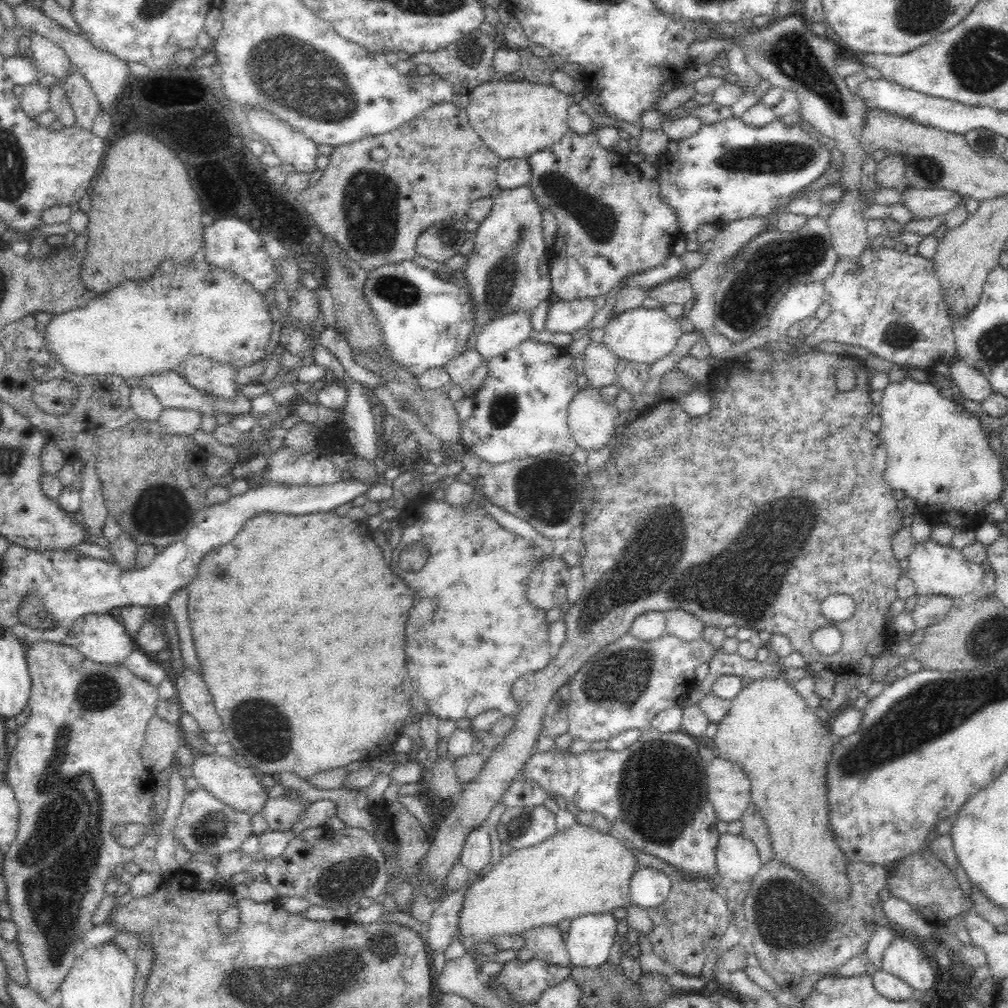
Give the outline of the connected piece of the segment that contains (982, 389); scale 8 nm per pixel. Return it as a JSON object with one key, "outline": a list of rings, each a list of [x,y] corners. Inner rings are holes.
{"outline":[[[956,358],[950,365],[951,380],[960,389],[963,397],[982,403],[993,392],[989,381],[980,370],[967,366]]]}

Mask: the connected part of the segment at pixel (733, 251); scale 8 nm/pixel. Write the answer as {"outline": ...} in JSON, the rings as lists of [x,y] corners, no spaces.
{"outline":[[[750,216],[742,220],[732,220],[718,226],[717,234],[713,239],[714,245],[706,254],[703,263],[696,269],[688,271],[688,279],[692,285],[693,292],[696,294],[696,300],[689,312],[689,320],[692,321],[696,332],[701,332],[703,338],[715,333],[714,327],[714,309],[715,309],[715,290],[719,282],[724,278],[726,272],[725,265],[736,257],[738,251],[747,244],[747,242],[765,230],[768,223],[764,216]]]}

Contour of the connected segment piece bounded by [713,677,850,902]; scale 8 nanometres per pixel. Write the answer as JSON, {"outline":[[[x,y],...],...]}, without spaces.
{"outline":[[[758,678],[758,680],[752,680],[751,683],[745,685],[742,690],[736,694],[736,698],[730,700],[730,710],[728,710],[728,714],[726,714],[717,725],[717,733],[713,738],[715,743],[715,754],[718,757],[728,759],[733,763],[736,763],[738,766],[741,766],[744,769],[744,772],[748,775],[751,784],[751,802],[755,804],[756,809],[758,809],[758,812],[760,812],[760,815],[763,817],[766,827],[768,827],[775,860],[792,867],[792,869],[804,875],[808,881],[823,892],[824,896],[831,898],[834,902],[836,902],[836,900],[844,900],[844,898],[848,898],[848,894],[850,894],[850,881],[848,881],[849,879],[847,876],[847,865],[849,862],[846,861],[846,857],[844,857],[844,853],[840,850],[839,843],[835,836],[833,836],[833,832],[831,832],[829,826],[826,766],[828,766],[828,758],[830,758],[830,754],[832,754],[834,741],[831,739],[824,719],[818,718],[815,711],[808,708],[804,699],[793,689],[787,678]]]}

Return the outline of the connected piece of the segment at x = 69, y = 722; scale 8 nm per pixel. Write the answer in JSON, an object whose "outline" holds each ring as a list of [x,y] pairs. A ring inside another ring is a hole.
{"outline":[[[40,640],[36,644],[26,647],[26,662],[30,678],[32,679],[32,688],[28,705],[30,705],[31,713],[24,725],[19,725],[15,730],[18,736],[17,744],[10,749],[10,756],[6,758],[5,781],[14,789],[17,802],[20,806],[19,830],[17,831],[14,843],[5,848],[4,856],[4,879],[8,886],[7,902],[12,910],[12,921],[18,929],[19,938],[17,942],[18,949],[24,958],[24,965],[28,969],[28,986],[31,990],[36,991],[44,1000],[48,1000],[54,992],[59,988],[63,978],[67,976],[71,966],[78,958],[79,951],[78,941],[82,938],[85,930],[93,927],[91,924],[92,914],[98,908],[98,904],[104,898],[106,890],[105,886],[109,882],[109,878],[113,870],[118,864],[130,864],[132,862],[140,866],[141,871],[160,875],[160,868],[155,859],[155,849],[157,846],[157,836],[153,830],[154,820],[152,815],[152,804],[154,795],[153,771],[144,766],[141,760],[141,748],[144,742],[145,732],[150,719],[156,715],[156,709],[161,704],[157,693],[157,687],[146,682],[144,679],[138,678],[130,669],[123,664],[104,664],[92,661],[82,653],[79,653],[74,647],[64,644],[56,644]],[[129,823],[138,824],[144,829],[148,829],[148,836],[132,848],[121,846],[117,839],[113,836],[113,832],[119,825]]]}

